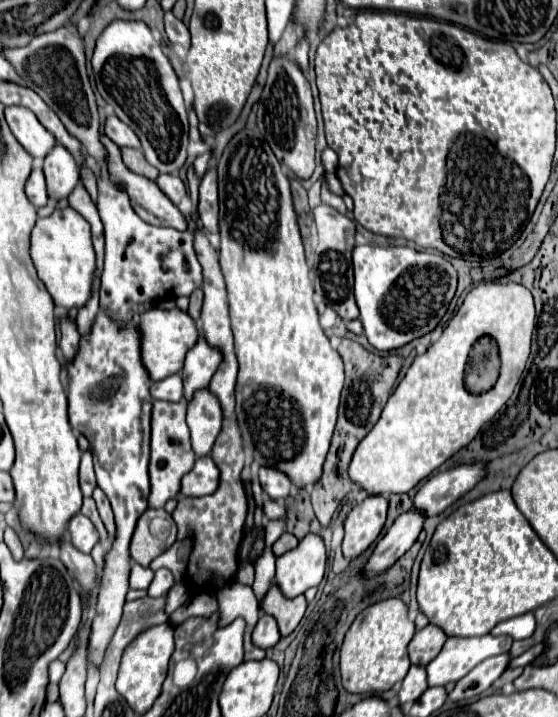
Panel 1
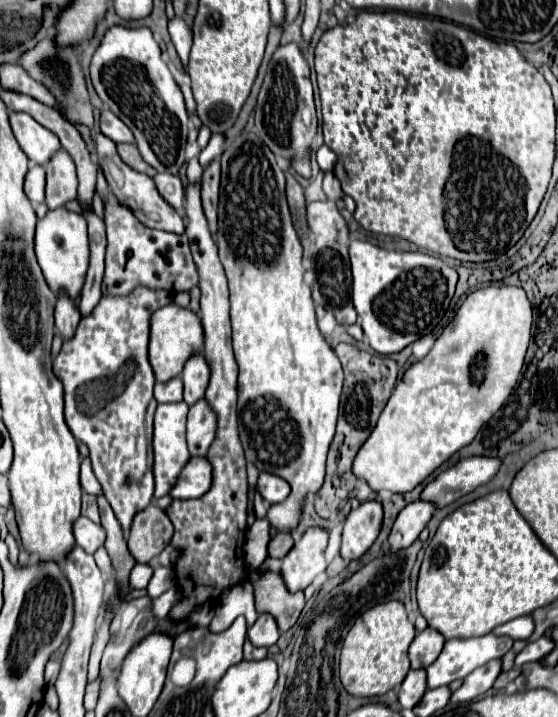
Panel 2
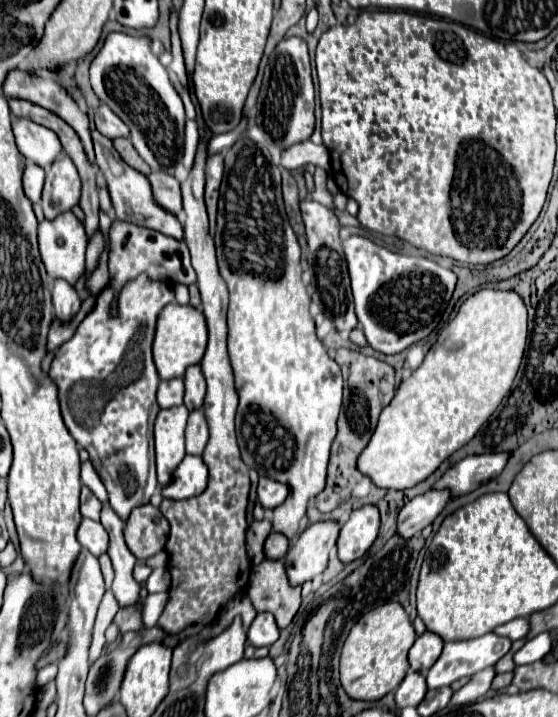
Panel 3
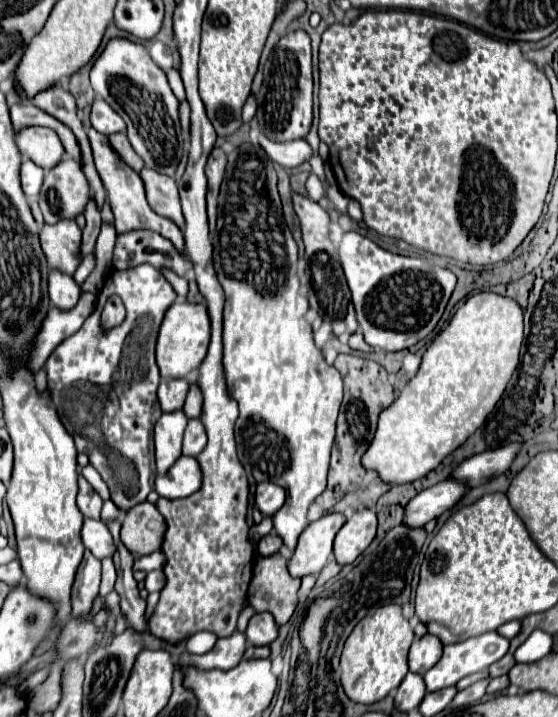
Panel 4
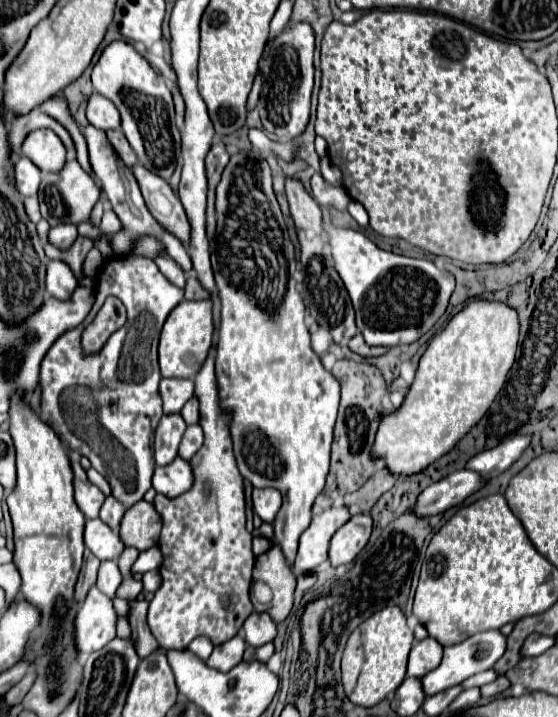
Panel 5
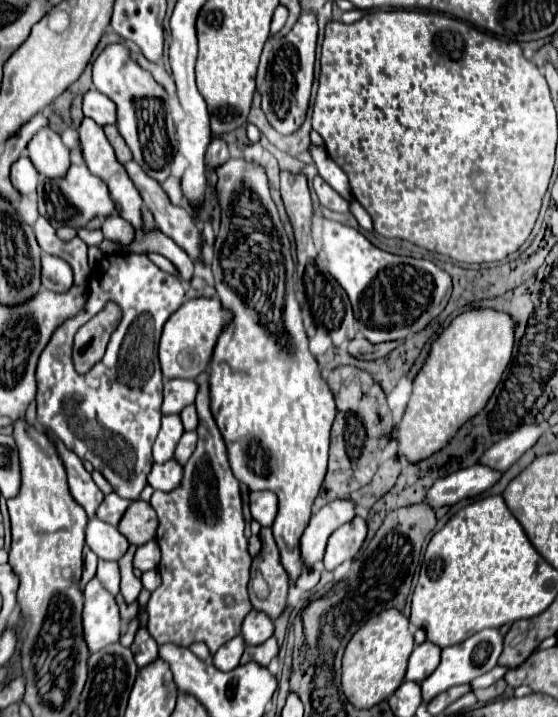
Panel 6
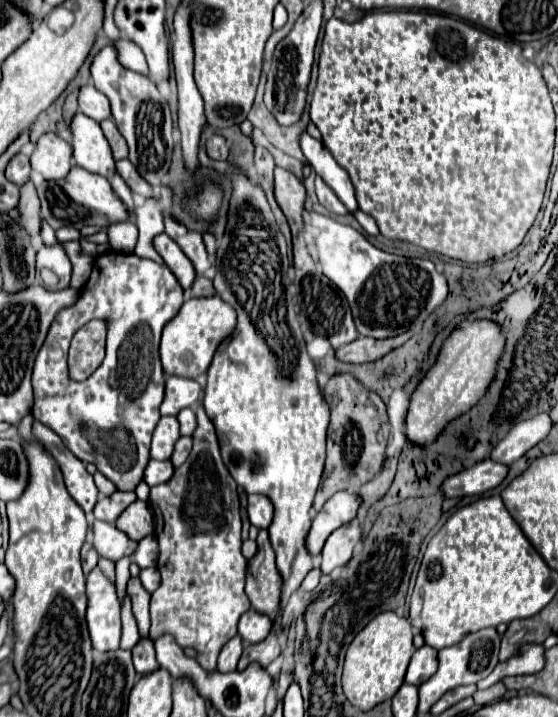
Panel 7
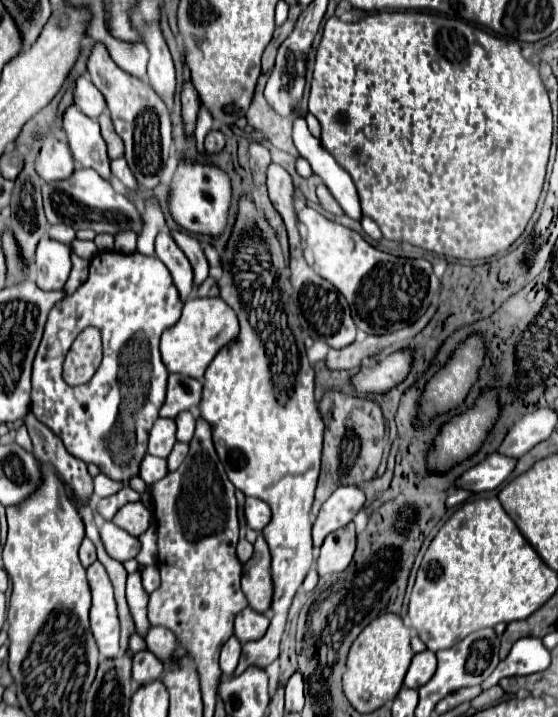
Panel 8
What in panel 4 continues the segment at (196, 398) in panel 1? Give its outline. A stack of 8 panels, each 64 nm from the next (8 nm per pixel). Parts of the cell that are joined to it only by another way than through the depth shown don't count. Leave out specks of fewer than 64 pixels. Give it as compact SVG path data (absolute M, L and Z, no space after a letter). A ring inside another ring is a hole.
M200 418L188 420L188 426L184 432L182 454L184 456L198 456L204 450L204 444L206 444L206 432L204 432L202 420Z

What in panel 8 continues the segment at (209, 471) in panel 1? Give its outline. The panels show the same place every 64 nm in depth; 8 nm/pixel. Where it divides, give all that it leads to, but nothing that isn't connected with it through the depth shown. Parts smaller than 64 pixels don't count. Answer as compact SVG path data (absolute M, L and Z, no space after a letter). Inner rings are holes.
M150 454L144 456L144 464L140 466L140 478L148 486L162 480L166 474L168 474L168 464L162 458L156 458L156 456L150 456Z

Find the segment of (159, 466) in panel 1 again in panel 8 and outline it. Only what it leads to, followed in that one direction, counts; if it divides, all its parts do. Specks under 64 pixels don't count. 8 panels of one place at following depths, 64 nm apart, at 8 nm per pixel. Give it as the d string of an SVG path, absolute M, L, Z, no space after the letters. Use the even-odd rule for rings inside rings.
M158 418L154 428L150 430L148 454L168 458L174 444L176 444L176 422L172 418Z

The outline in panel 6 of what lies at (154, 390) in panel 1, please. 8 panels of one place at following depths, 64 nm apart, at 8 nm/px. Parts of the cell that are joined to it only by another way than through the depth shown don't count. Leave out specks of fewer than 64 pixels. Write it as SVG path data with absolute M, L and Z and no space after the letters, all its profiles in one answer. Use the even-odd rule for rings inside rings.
M172 378L164 380L164 404L162 414L178 414L184 406L192 404L196 398L196 382Z

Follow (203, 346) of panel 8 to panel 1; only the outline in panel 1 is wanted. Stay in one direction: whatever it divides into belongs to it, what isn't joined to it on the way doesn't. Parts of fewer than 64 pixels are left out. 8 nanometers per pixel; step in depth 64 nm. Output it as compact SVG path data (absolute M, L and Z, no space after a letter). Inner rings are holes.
M152 308L146 310L140 316L140 356L142 356L142 364L148 370L148 376L152 382L162 380L170 374L176 374L182 370L184 366L184 358L186 352L196 344L198 340L198 330L194 320L174 308L174 310L160 310L160 308Z

